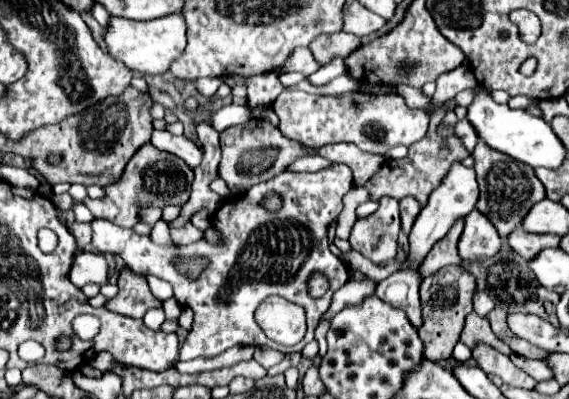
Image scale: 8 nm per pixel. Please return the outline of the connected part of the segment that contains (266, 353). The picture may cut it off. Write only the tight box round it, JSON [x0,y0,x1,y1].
[254,347,284,369]

